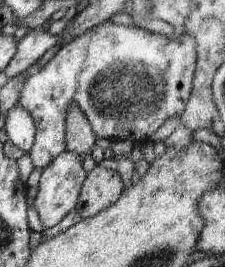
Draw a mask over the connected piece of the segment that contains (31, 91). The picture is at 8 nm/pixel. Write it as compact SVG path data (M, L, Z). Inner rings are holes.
M107 21L103 24L99 24L98 28L93 28L83 33L80 37L74 38L71 42L67 43L65 46L61 47L60 50L49 60L48 65L41 69L37 74L27 77L27 82L25 86L21 88L21 94L19 94L19 106L25 108L29 114L33 117L36 134L33 146L31 150L27 152L31 162L35 168L47 168L51 164L51 160L55 160L59 154L66 151L66 118L67 118L67 108L71 102L77 102L81 112L85 114L93 132L99 138L109 138L109 140L129 140L131 139L134 143L144 144L147 141L150 141L149 138L159 130L167 119L181 116L185 110L185 105L190 99L191 89L192 89L192 80L194 77L196 62L197 62L197 44L195 44L195 38L191 34L187 34L183 30L177 30L174 36L171 38L165 38L162 34L149 32L143 28L137 26L127 26L127 25L118 25L111 21Z

